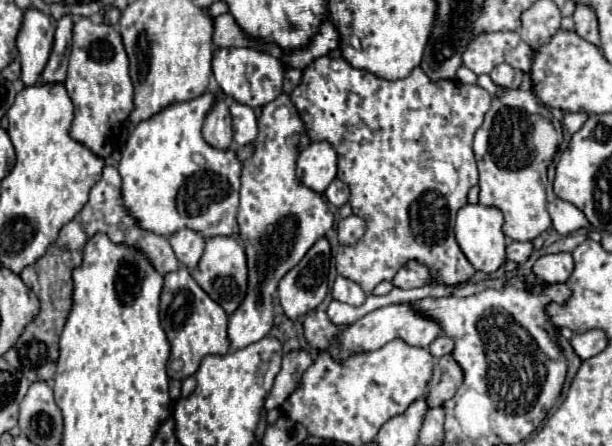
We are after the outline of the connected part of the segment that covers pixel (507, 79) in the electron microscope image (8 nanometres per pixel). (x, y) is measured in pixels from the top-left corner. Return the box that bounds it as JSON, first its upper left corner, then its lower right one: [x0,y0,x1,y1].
[491,63,513,87]

